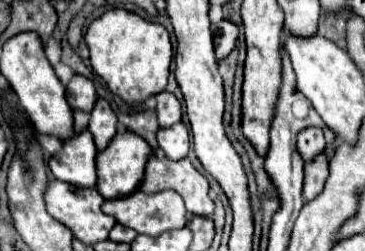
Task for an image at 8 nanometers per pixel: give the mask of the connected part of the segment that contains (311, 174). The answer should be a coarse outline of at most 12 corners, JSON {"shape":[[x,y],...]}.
{"shape":[[327,156],[305,166],[303,200],[319,196],[327,180]]}

